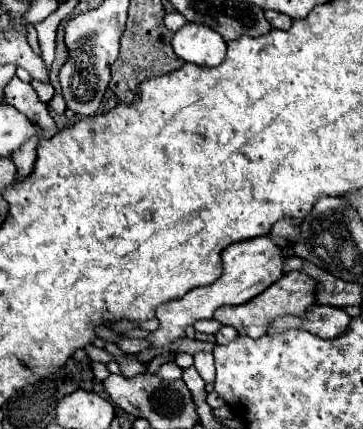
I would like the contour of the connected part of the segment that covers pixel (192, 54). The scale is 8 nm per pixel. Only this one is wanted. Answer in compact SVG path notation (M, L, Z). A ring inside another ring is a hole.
M189 22L173 36L173 50L179 58L199 66L219 66L225 58L225 40L211 28Z

